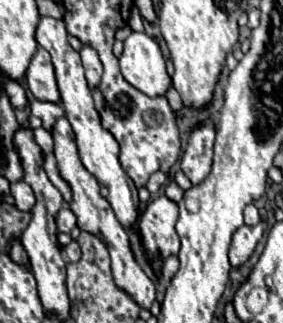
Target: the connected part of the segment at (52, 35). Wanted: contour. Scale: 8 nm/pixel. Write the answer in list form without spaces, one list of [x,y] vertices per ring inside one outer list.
[[[48,16],[40,18],[40,24],[36,28],[36,42],[44,50],[48,50],[48,54],[52,56],[52,64],[56,70],[56,82],[58,82],[58,90],[60,90],[60,102],[62,102],[66,118],[74,130],[80,160],[82,160],[84,168],[98,180],[98,184],[108,188],[108,202],[110,202],[118,222],[124,228],[134,228],[138,224],[138,216],[140,216],[140,200],[138,200],[136,186],[132,184],[132,180],[124,172],[124,168],[120,166],[120,144],[116,144],[116,138],[100,124],[100,116],[94,108],[92,92],[90,92],[86,76],[84,76],[80,54],[68,44],[66,36],[68,36],[68,32],[66,32],[62,20],[54,20]]]

